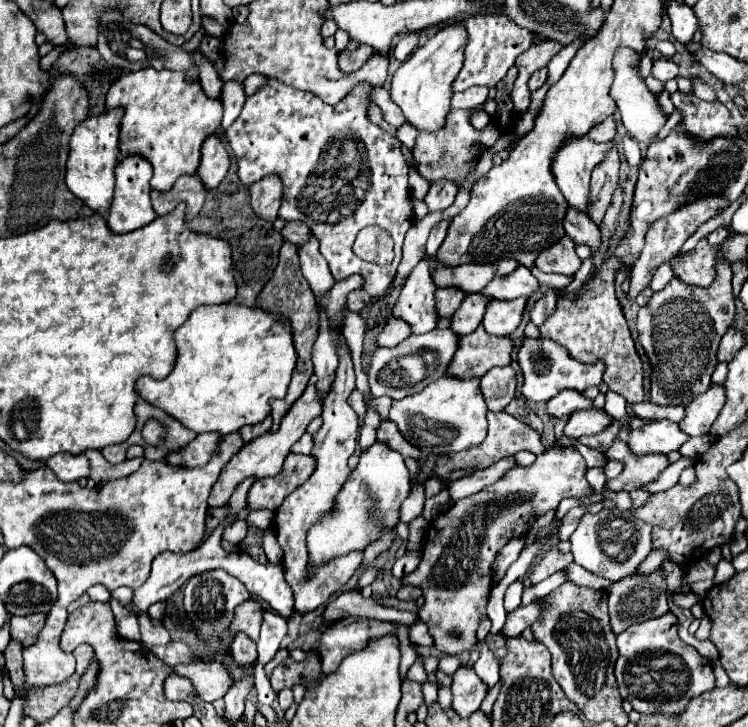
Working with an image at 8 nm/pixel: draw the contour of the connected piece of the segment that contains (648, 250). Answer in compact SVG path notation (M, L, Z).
M708 198L708 200L698 200L694 204L690 204L688 208L680 208L680 212L674 212L672 216L666 216L664 220L658 220L656 224L652 224L652 228L648 230L646 234L646 244L642 248L642 254L640 258L634 262L632 266L632 274L630 274L630 292L628 292L628 300L634 302L636 296L650 284L652 280L652 274L656 272L656 268L662 264L662 262L668 262L672 260L682 244L698 230L700 224L704 224L706 220L714 218L716 214L720 214L722 210L728 208L728 200L720 200L720 198Z

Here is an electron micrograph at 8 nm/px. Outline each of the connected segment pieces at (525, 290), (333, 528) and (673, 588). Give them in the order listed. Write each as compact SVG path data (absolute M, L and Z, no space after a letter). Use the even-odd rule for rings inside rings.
M520 266L510 276L492 280L492 284L488 284L488 288L484 288L482 294L490 296L490 298L502 298L502 300L512 300L512 298L520 298L520 296L528 298L538 290L538 286L540 284L532 276L532 272L524 266Z
M376 442L368 452L362 452L356 470L338 492L328 516L322 516L308 530L308 578L316 568L328 564L330 560L336 560L350 552L364 552L368 544L382 538L384 532L396 528L396 524L400 522L400 506L410 496L410 488L410 472L398 452L380 442Z
M666 560L662 566L660 566L660 572L662 572L662 578L666 582L666 590L668 592L682 592L682 570L678 564L672 564L670 560Z

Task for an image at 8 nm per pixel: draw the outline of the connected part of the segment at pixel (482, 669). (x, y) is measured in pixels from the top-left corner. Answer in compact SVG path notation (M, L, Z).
M480 642L478 652L480 652L480 658L476 660L474 670L488 684L488 688L492 688L500 680L500 658L494 654L488 642Z

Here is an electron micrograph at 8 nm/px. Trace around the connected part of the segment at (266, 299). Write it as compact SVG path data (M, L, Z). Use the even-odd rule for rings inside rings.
M284 242L282 250L280 250L280 262L274 270L274 276L270 278L270 282L264 286L264 290L260 292L258 300L256 300L256 306L258 308L264 308L264 310L270 310L274 314L282 314L288 318L288 322L292 324L292 336L294 336L294 348L298 352L298 362L296 362L296 368L294 368L294 374L292 374L292 382L290 382L290 388L288 388L288 394L282 398L282 400L272 400L272 432L278 432L280 428L280 420L282 416L288 412L288 408L294 404L294 400L298 400L304 392L304 388L308 386L308 380L310 376L314 374L312 370L312 360L310 360L310 352L312 352L312 344L316 340L316 324L318 324L318 316L316 316L316 302L312 298L312 292L310 292L310 286L308 282L304 280L302 272L300 272L300 258L298 258L298 248L294 244L288 244Z

